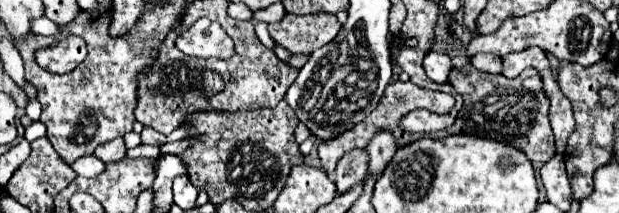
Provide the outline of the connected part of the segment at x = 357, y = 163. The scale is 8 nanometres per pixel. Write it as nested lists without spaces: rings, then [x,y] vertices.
[[[351,149],[347,151],[335,169],[335,185],[337,193],[345,193],[351,185],[359,183],[369,169],[369,153],[365,149]]]

